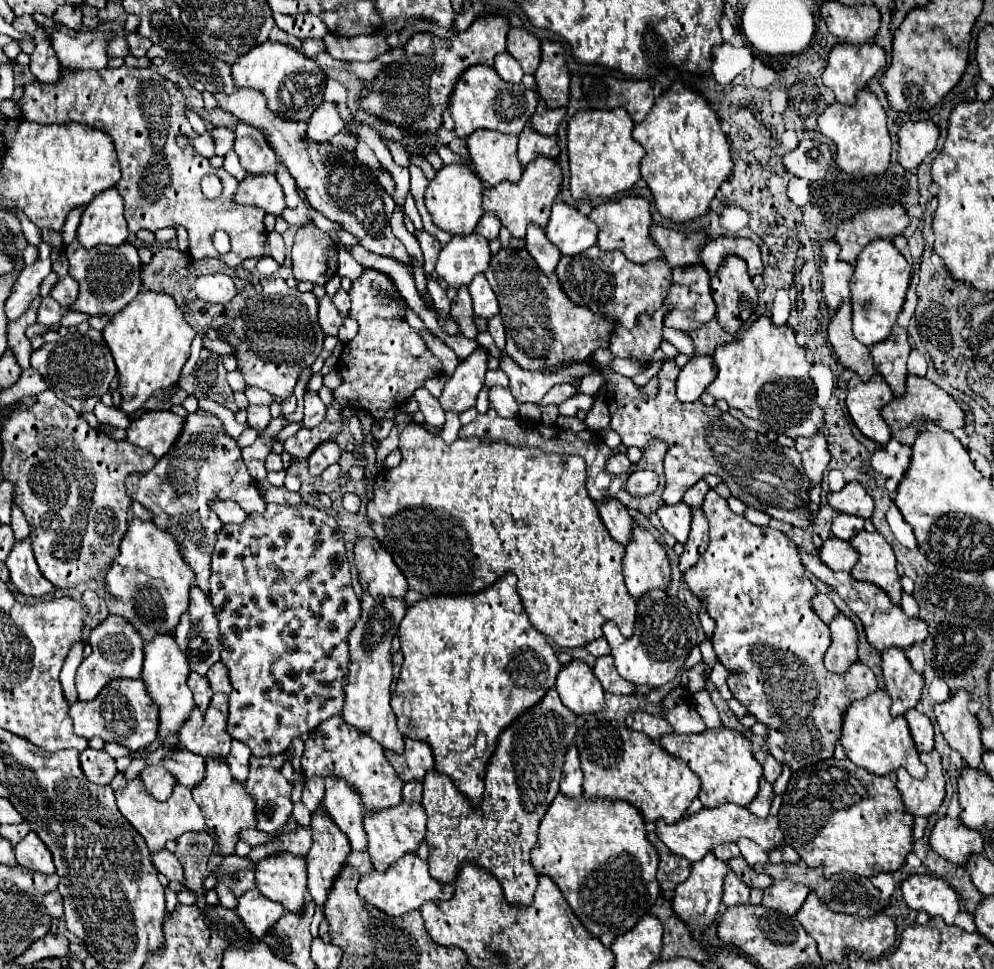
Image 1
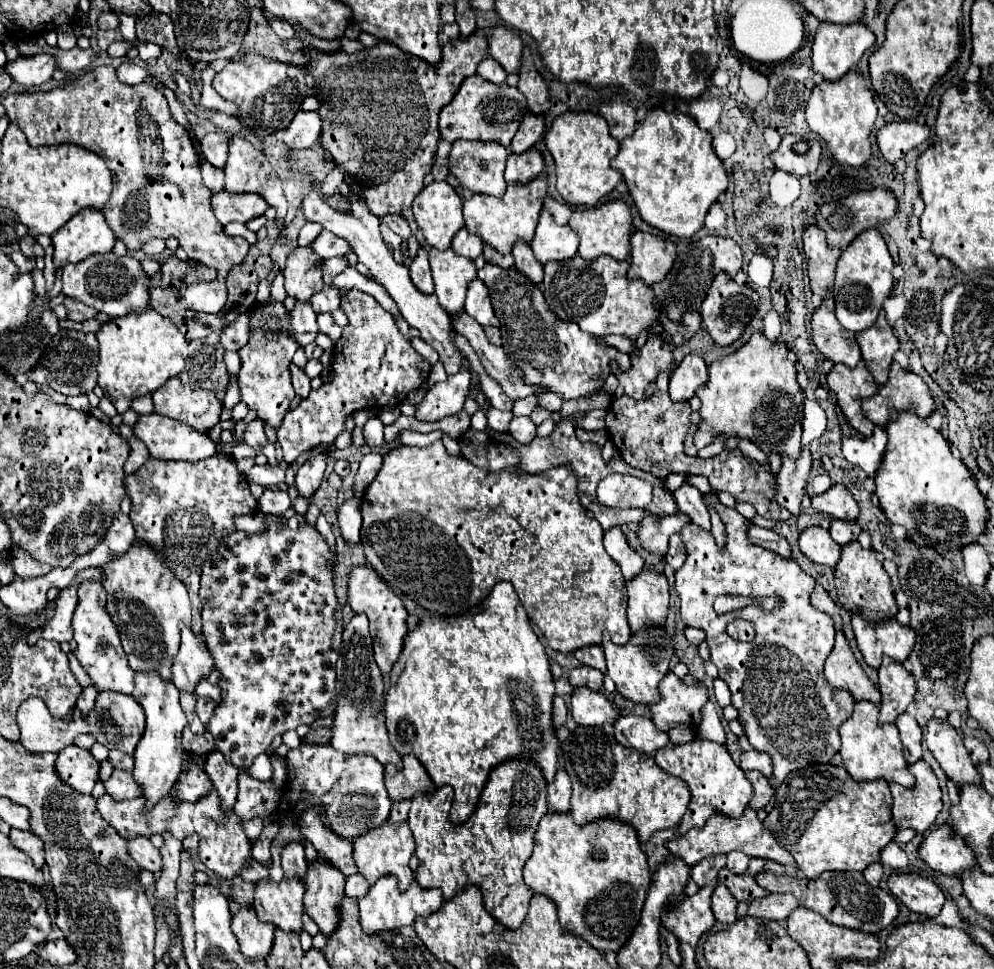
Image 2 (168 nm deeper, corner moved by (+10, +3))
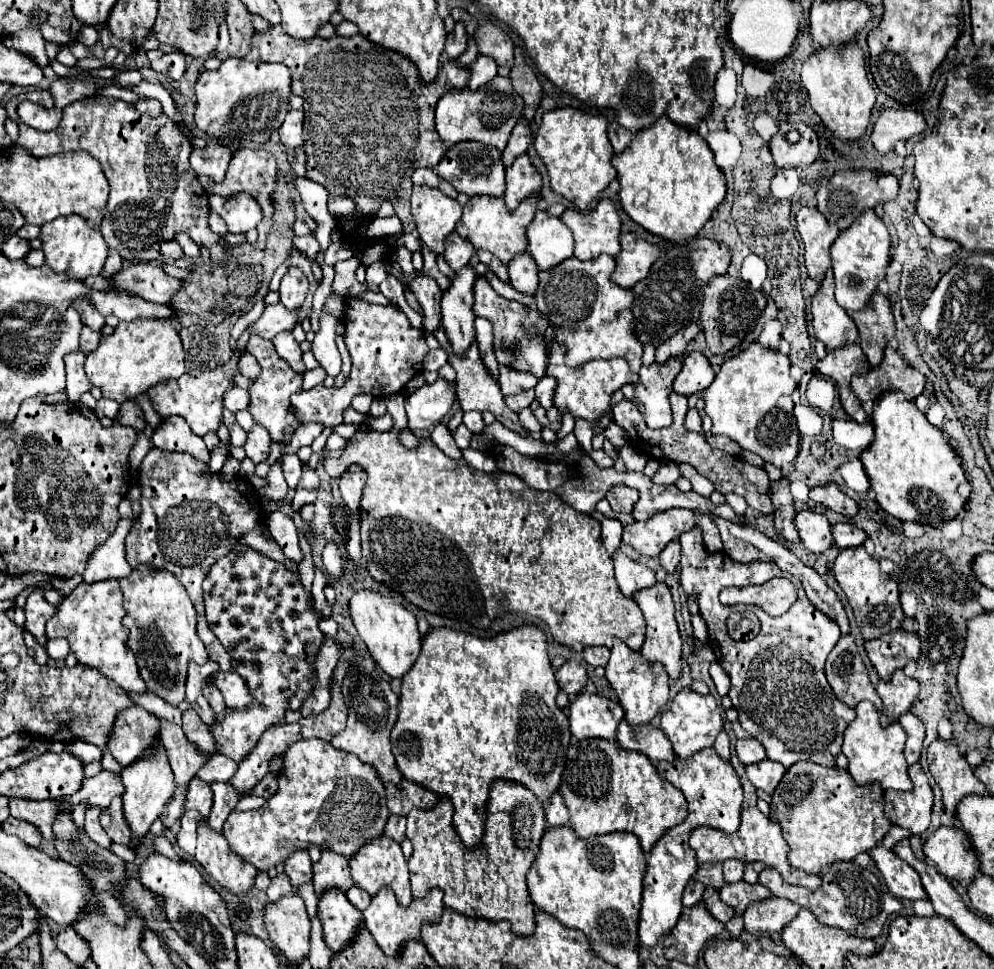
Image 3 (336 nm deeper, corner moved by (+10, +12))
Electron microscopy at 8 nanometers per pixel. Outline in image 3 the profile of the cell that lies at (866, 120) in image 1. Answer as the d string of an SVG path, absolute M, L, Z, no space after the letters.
M856 43L844 45L840 49L818 49L802 65L802 85L808 91L810 105L822 119L824 127L842 141L860 139L866 133L872 107L876 103L876 93L866 77L864 53Z

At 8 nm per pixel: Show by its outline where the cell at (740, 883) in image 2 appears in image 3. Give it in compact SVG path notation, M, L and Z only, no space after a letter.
M738 881L738 885L724 885L720 889L720 897L722 897L724 903L728 903L736 911L744 913L744 909L746 909L748 903L768 899L770 897L770 891L764 885L760 885L760 883L746 885L746 881Z

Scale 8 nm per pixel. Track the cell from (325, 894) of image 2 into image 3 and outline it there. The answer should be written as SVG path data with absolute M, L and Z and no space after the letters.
M330 893L318 897L318 919L324 927L324 941L336 953L350 943L362 923L362 913L350 905L344 893Z

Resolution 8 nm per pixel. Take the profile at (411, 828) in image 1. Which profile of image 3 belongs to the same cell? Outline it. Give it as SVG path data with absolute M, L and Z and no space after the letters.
M382 833L382 837L376 837L374 841L366 841L366 845L362 845L362 849L358 853L354 853L354 857L350 857L350 873L352 873L354 883L358 887L362 887L364 891L368 891L370 895L376 895L382 885L388 885L394 889L394 893L402 905L410 905L410 901L412 901L406 857L402 855L400 843L396 843L392 837L388 837L384 833Z

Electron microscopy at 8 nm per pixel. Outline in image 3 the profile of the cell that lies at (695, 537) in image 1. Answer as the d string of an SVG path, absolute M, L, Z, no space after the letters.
M678 539L670 541L670 545L666 545L666 549L664 549L658 557L660 557L662 567L664 567L668 573L672 573L672 571L678 567L678 563L680 563L680 541L678 541Z

